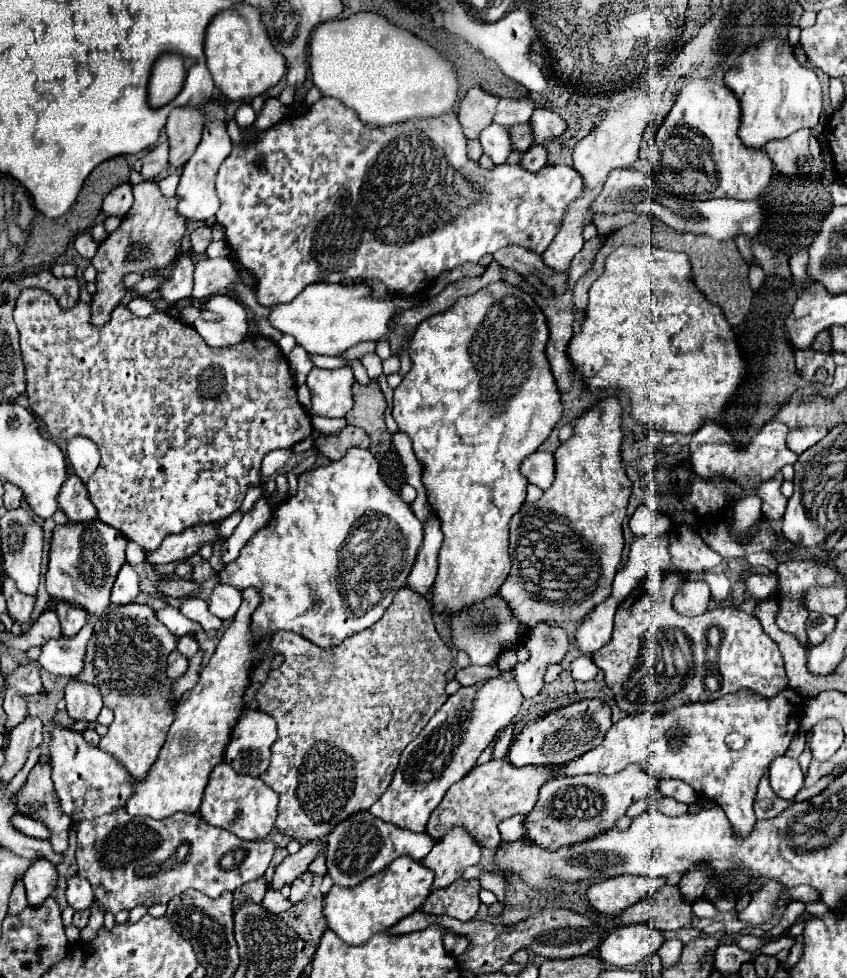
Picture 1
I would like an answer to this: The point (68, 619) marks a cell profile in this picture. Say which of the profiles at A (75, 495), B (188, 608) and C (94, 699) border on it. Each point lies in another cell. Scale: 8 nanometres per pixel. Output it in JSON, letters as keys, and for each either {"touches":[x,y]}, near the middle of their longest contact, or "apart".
{"A":"apart","B":"apart","C":"apart"}

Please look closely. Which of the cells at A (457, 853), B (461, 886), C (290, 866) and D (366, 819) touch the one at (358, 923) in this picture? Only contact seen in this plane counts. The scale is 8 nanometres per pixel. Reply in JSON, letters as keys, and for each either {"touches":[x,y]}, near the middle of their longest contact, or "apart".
{"A":{"touches":[431,872]},"B":{"touches":[426,899]},"C":"apart","D":{"touches":[379,871]}}

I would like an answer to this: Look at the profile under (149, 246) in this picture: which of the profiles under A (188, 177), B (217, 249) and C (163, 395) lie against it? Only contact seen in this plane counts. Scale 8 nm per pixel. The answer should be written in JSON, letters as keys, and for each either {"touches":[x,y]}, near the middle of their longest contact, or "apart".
{"A":{"touches":[178,211]},"B":"apart","C":{"touches":[100,324]}}

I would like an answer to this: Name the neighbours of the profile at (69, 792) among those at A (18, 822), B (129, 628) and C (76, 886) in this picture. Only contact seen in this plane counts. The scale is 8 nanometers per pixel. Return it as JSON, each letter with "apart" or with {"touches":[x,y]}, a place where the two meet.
{"A":"apart","B":{"touches":[116,761]},"C":"apart"}

